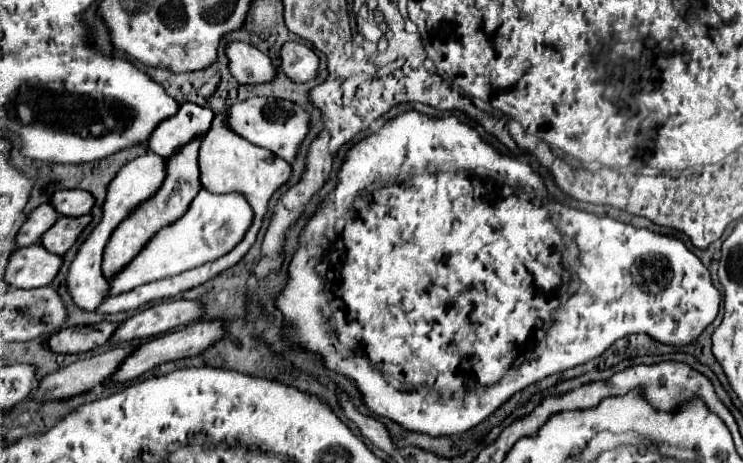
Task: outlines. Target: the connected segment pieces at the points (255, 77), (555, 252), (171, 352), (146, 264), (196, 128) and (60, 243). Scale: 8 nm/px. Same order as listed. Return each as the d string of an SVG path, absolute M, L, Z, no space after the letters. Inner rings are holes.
M239 41L229 43L227 55L231 73L239 83L251 83L251 85L271 83L279 75L279 67L275 67L271 57L261 53L253 45Z
M471 133L469 135L465 135L465 141L463 141L463 151L461 151L461 143L459 145L455 145L455 143L447 143L447 145L451 145L451 151L447 153L445 149L439 153L439 149L435 151L435 153L427 153L427 159L431 159L431 161L423 161L423 163L419 163L419 161L409 161L409 155L411 157L419 157L421 153L413 153L413 149L409 151L409 143L405 141L403 145L401 145L401 153L399 153L399 149L391 149L391 151L371 151L371 155L367 155L367 149L363 147L361 151L359 151L359 147L355 145L347 155L351 155L353 157L353 161L351 159L347 159L345 161L345 165L343 165L343 171L341 171L341 187L325 201L325 205L321 207L321 211L309 221L309 225L307 225L307 231L305 231L305 245L299 249L299 253L293 257L293 261L291 261L291 267L289 267L289 283L287 283L287 287L285 287L285 291L279 295L279 299L277 299L277 307L283 311L283 315L285 315L285 319L287 319L287 335L291 337L291 341L297 341L299 345L303 345L305 349L309 349L309 351L313 351L313 353L319 353L323 359L325 359L325 365L329 367L329 369L333 369L333 371L337 371L337 373L343 373L343 375L347 375L347 377L351 377L351 379L355 379L357 381L357 387L359 387L359 391L363 393L363 397L365 397L365 403L367 403L367 407L371 409L371 411L375 411L377 415L381 415L381 417L389 417L389 419L393 419L395 423L399 423L401 427L405 427L405 429L409 429L409 431L419 431L419 433L427 433L427 435L433 435L433 437L439 437L439 435L457 435L457 433L463 433L463 431L467 431L467 429L471 429L471 427L475 427L475 425L479 425L487 415L491 415L497 407L501 407L513 393L517 393L517 391L521 391L523 387L527 387L529 383L535 383L535 381L539 381L539 379L543 379L543 377L547 377L547 375L553 375L553 373L559 373L559 371L565 371L565 369L569 369L569 367L575 367L575 365L581 365L581 363L585 363L585 361L591 361L591 359L595 359L595 357L599 357L603 351L607 351L617 339L621 339L621 337L627 337L627 335L631 335L631 333L647 333L647 335L651 335L653 339L659 339L661 343L667 343L667 345L687 345L687 343L691 343L693 339L697 339L699 337L699 333L707 327L707 325L711 325L713 323L713 319L717 317L717 311L719 311L719 303L721 303L721 295L719 295L719 291L713 287L713 283L711 283L711 277L709 277L709 271L707 271L707 267L691 253L691 251L687 251L687 247L685 247L685 243L679 239L679 237L671 237L671 235L661 235L661 233L655 233L655 231L649 231L649 229L641 229L641 227L633 227L633 225L627 225L627 223L621 223L621 221L617 221L614 217L609 217L607 213L603 213L601 211L601 205L593 205L591 209L587 209L585 211L579 211L579 209L571 209L571 207L565 207L565 205L559 205L559 203L555 203L555 201L551 201L547 195L543 195L545 191L543 191L543 181L541 181L541 177L537 175L537 173L531 173L531 167L527 165L527 163L521 163L521 161L517 161L517 159L511 159L511 157L505 157L505 155L501 155L501 153L497 153L491 145L487 145L487 143L483 143L481 141L481 137L479 137L479 133L477 135L473 135L471 137ZM407 178L409 181L409 185L407 183L407 187L403 187L403 185L399 185L403 182L403 180ZM337 229L337 233L339 233L339 239L333 243L333 249L329 249L331 247L331 239L329 235L331 232L335 232ZM559 233L561 235L565 235L567 237L567 241L569 243L573 243L575 247L577 247L577 259L579 259L579 265L575 267L575 273L573 273L573 277L571 277L571 281L575 283L575 289L571 289L571 287L567 287L565 291L561 291L559 293L559 287L561 287L561 271L563 271L563 257L567 257L567 249L569 247L563 247L563 245L559 245ZM321 261L329 261L329 267L327 267L327 271L317 271L317 265L321 263ZM639 263L639 275L641 275L641 279L643 281L639 281L639 285L637 285L637 281L635 281L635 277L633 277L633 267ZM497 269L497 275L489 275L489 271L495 271ZM451 287L455 287L455 295L459 295L459 299L455 299L455 303L451 303ZM389 377L393 377L393 379L399 379L401 381L401 385L391 385L389 383Z
M213 319L213 321L197 321L197 323L191 323L179 331L173 331L173 333L167 333L167 335L161 335L157 339L151 339L147 343L141 343L135 351L135 355L131 359L125 359L123 365L121 365L121 371L115 373L113 381L129 381L129 379L135 379L137 375L143 375L145 371L161 365L161 363L167 363L167 361L175 361L175 359L183 359L183 357L193 357L193 355L199 355L203 353L205 349L213 347L215 343L221 343L221 339L227 335L225 331L225 323L223 319Z
M201 189L199 195L193 199L187 215L183 215L179 223L165 227L165 231L159 231L159 235L151 239L145 251L141 251L137 259L125 267L125 271L121 271L119 275L115 275L115 279L109 281L111 295L131 291L133 287L143 283L179 275L183 271L195 269L199 265L205 265L209 261L215 261L227 255L237 243L241 243L247 229L251 227L251 221L253 221L253 209L245 199L245 195L239 195L239 193L215 195Z
M185 103L181 105L179 115L175 115L175 119L167 119L167 123L161 123L155 129L155 135L151 135L147 145L157 155L169 159L183 145L191 143L193 139L205 137L213 117L215 113L211 109L199 107L195 103Z
M81 215L81 217L61 217L59 223L55 223L55 227L51 227L51 231L47 231L47 235L43 235L41 245L57 255L65 255L75 241L79 239L79 235L83 233L83 229L91 223L91 215Z

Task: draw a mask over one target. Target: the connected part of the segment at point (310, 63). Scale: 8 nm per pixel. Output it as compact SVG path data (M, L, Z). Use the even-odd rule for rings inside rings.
M285 43L281 49L281 69L291 81L307 83L319 73L319 57L301 43Z

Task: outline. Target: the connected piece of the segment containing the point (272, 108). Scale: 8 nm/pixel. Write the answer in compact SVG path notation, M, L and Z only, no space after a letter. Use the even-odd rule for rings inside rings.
M251 97L247 101L235 103L227 111L227 115L229 115L229 127L235 133L243 135L245 139L249 139L259 147L273 151L275 155L283 157L289 163L295 161L299 145L303 143L311 127L311 115L303 107L299 107L293 101L277 99L277 97Z

